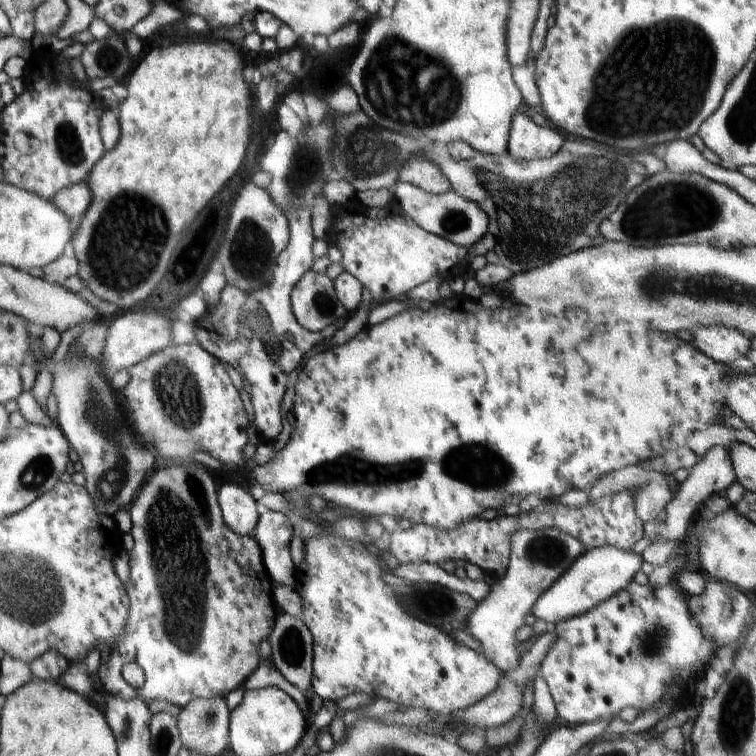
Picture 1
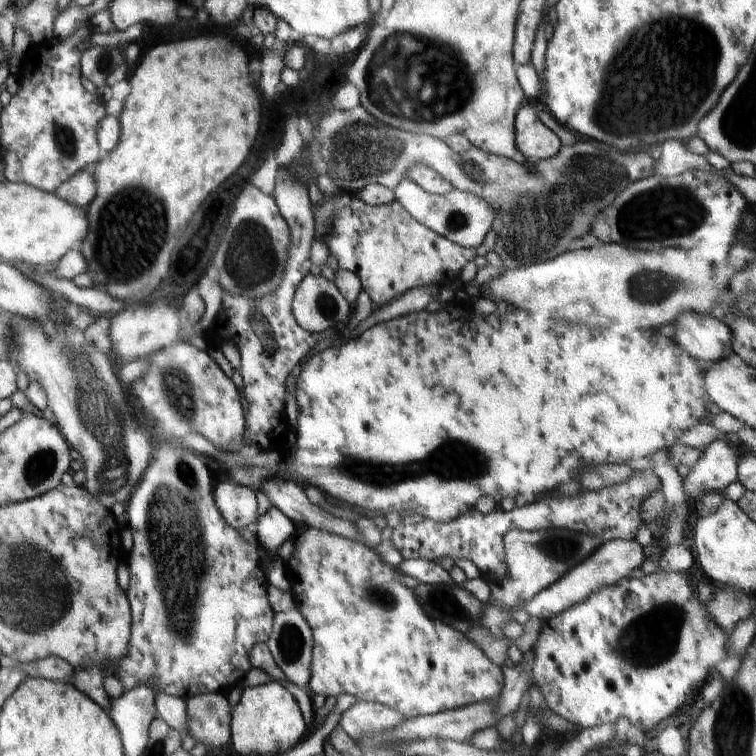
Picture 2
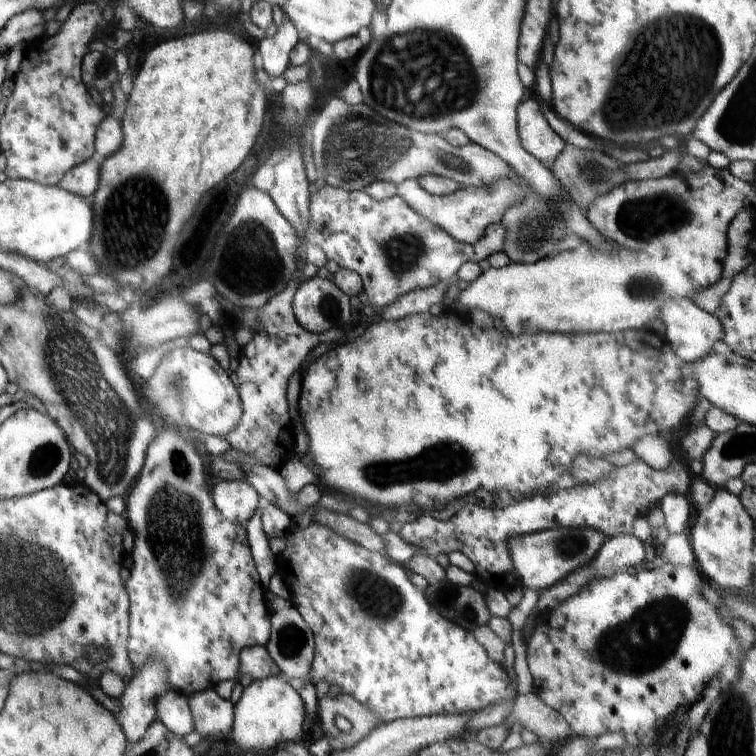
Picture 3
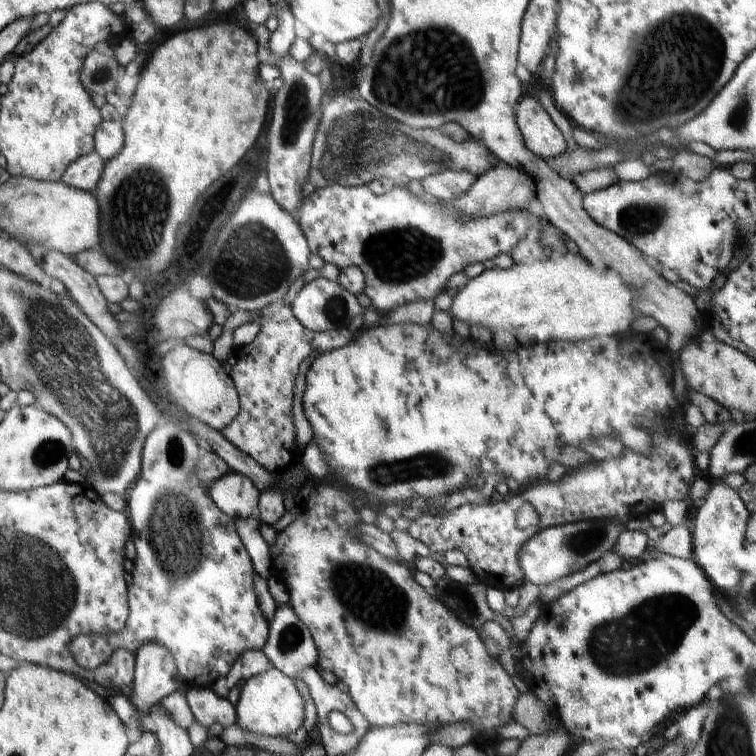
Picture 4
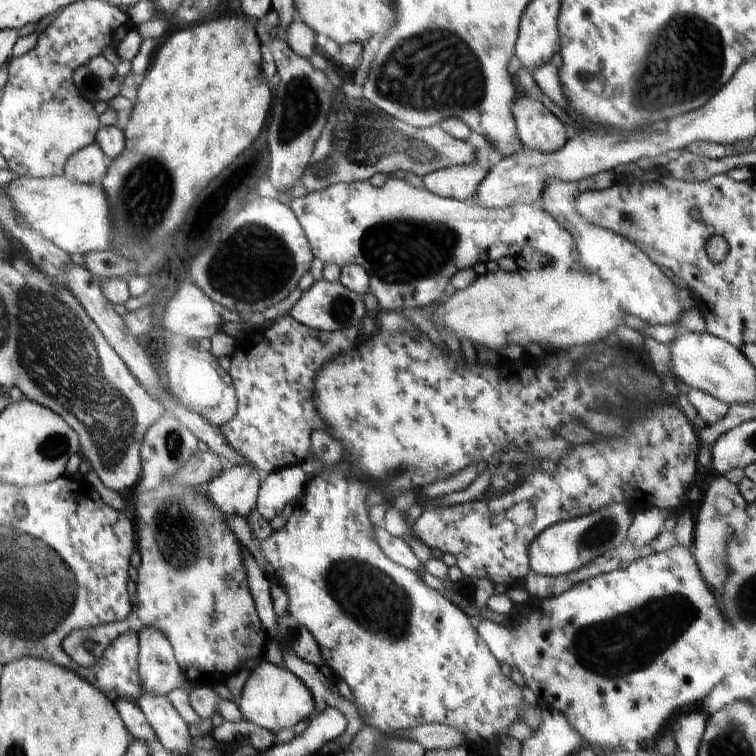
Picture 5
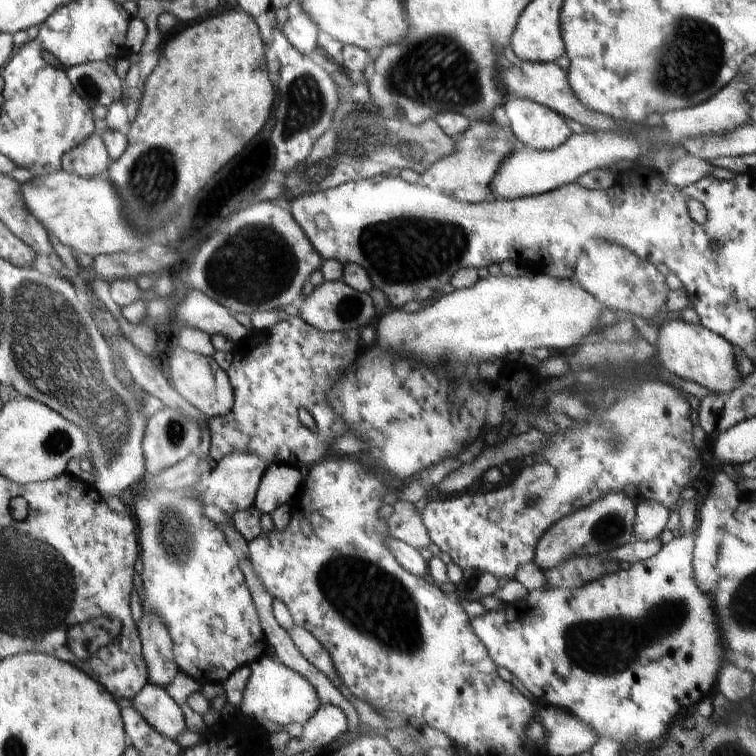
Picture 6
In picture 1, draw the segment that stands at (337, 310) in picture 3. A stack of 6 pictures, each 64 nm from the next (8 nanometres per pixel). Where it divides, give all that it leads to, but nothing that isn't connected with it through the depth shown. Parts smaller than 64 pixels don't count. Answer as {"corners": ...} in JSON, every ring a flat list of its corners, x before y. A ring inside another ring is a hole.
{"corners":[[313,269,307,270,296,281,291,303,296,320,313,333,336,324,347,311,338,300,333,280,326,273,317,273]]}

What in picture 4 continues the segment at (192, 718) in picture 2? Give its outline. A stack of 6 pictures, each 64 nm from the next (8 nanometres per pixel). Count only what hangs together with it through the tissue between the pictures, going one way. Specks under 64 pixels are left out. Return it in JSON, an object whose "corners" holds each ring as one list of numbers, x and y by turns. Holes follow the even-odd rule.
{"corners":[[188,688,185,698,195,720,204,728,209,729,216,722,222,724,224,728,236,723,238,714,235,706,226,697,218,696,213,690]]}

